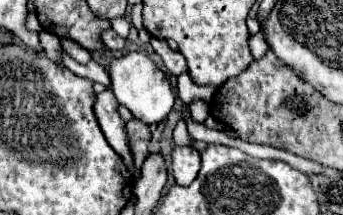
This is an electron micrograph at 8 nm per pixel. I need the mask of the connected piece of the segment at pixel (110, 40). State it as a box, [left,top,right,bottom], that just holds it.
[103,30,125,52]

